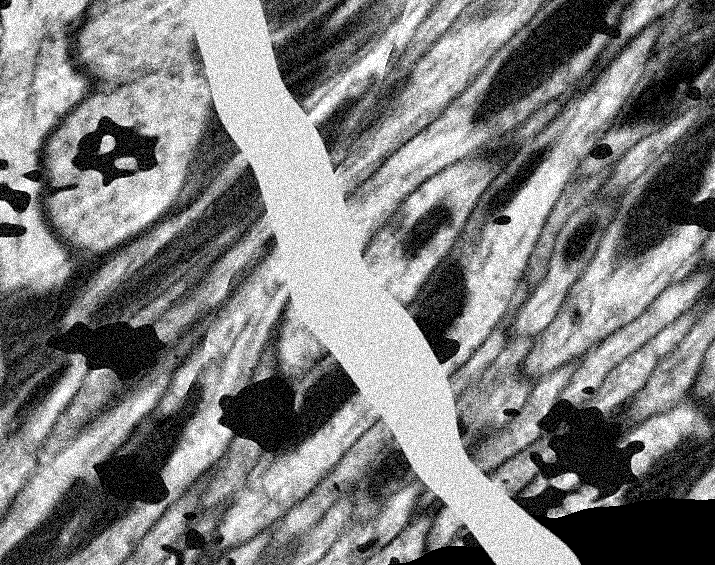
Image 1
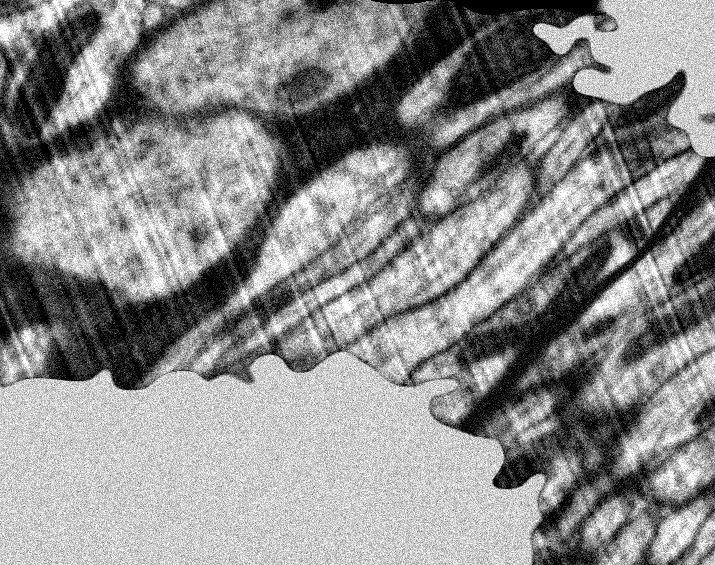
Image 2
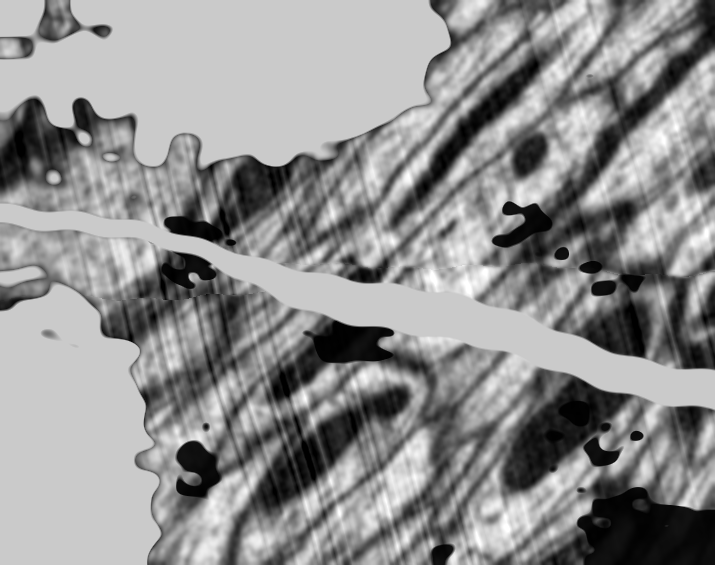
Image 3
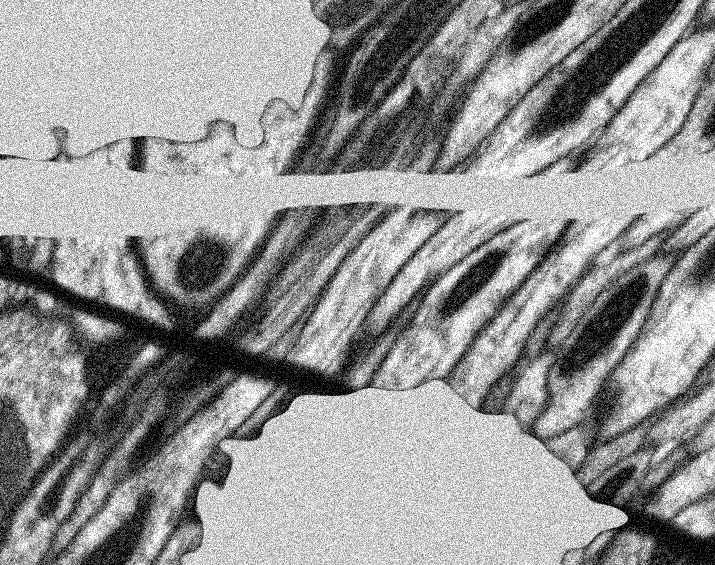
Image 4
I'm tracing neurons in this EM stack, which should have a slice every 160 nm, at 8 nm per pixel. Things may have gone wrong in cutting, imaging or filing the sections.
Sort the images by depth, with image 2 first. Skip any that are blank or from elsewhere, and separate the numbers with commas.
2, 3, 1, 4

